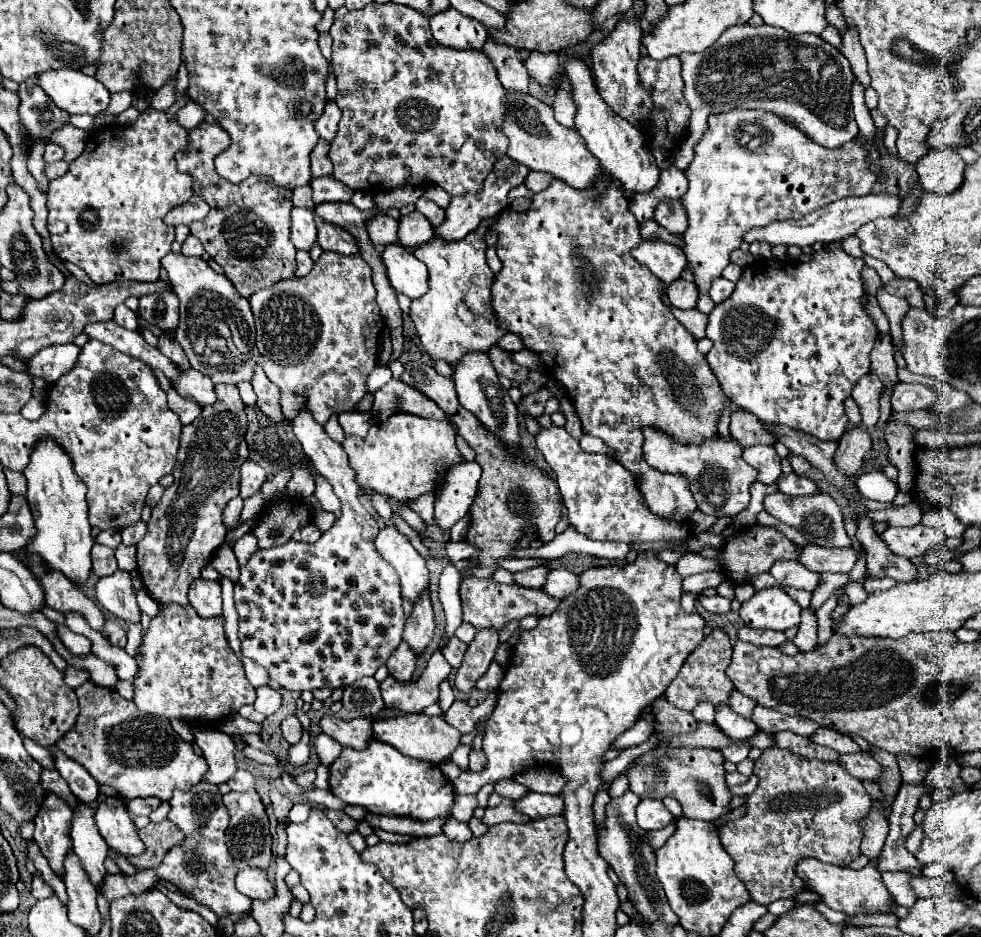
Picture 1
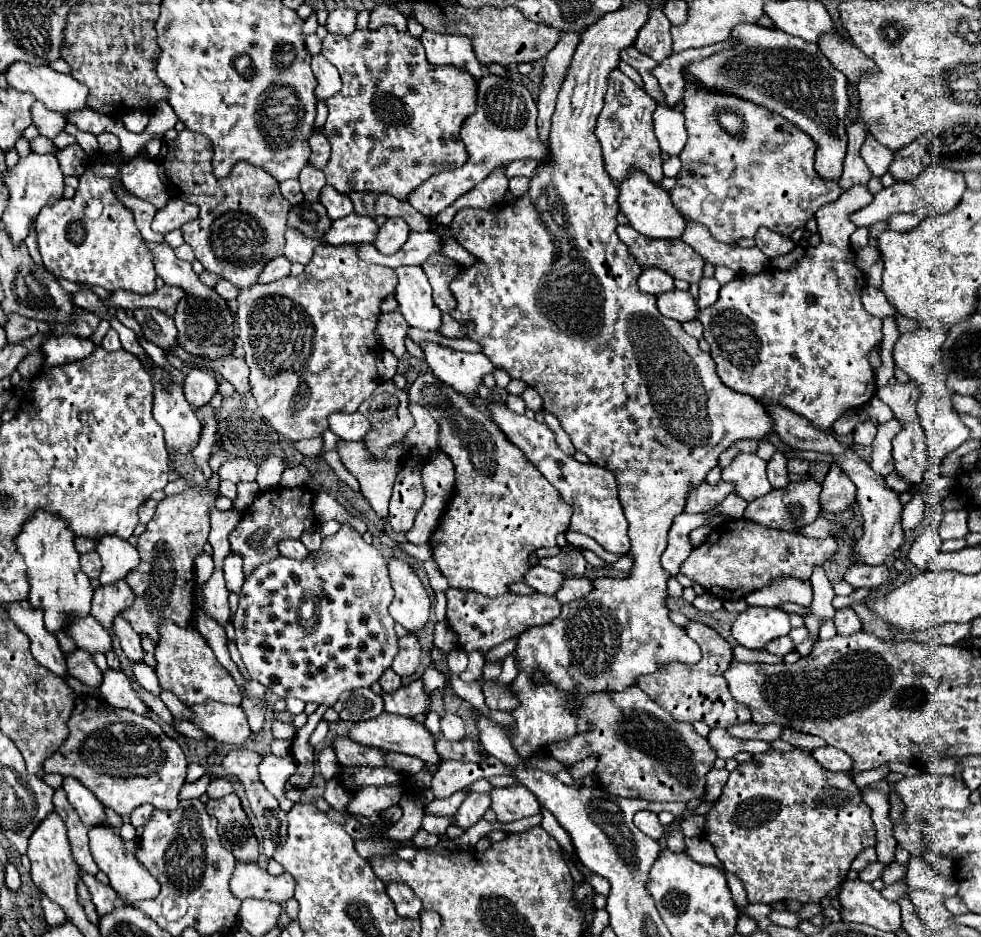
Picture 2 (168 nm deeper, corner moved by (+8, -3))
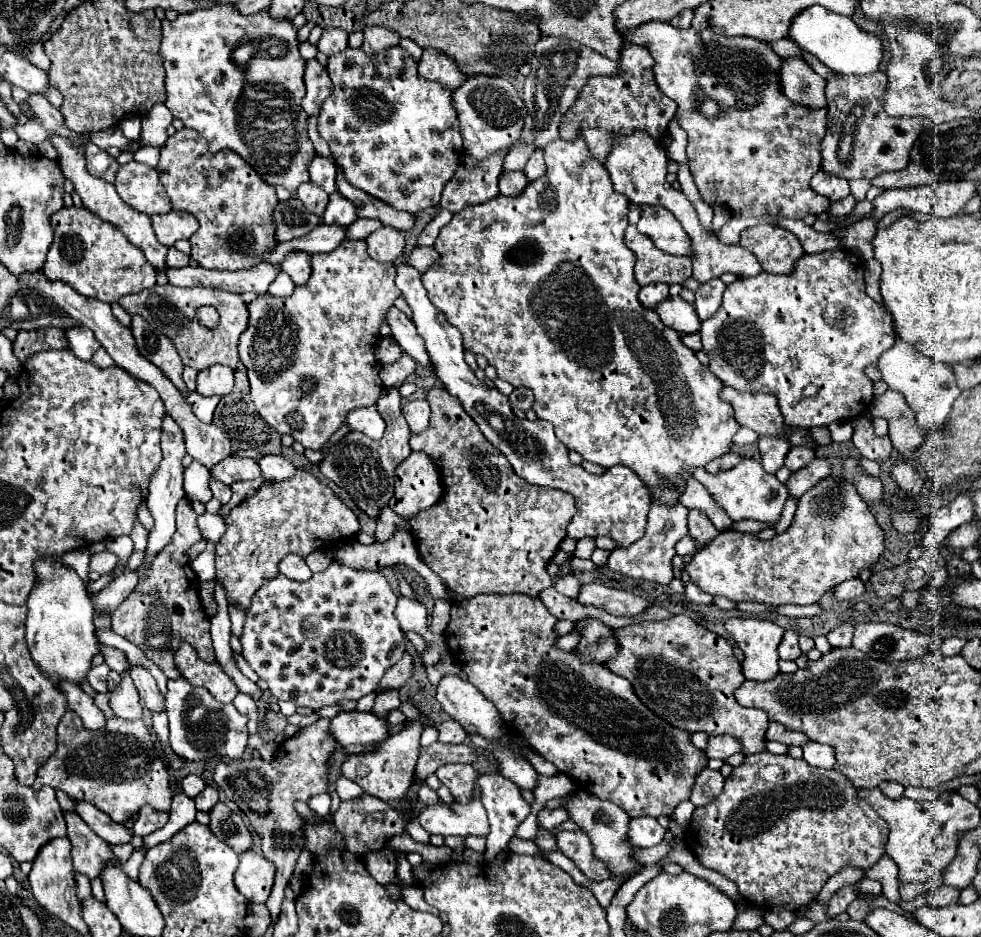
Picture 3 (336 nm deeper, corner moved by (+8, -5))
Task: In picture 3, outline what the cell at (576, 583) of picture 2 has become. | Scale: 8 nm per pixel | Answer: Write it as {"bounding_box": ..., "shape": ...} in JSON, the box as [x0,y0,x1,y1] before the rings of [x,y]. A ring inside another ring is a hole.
{"bounding_box":[576,584,650,616],"shape":[[[582,584],[576,600],[580,604],[592,604],[596,608],[604,608],[614,616],[636,616],[650,606],[646,600],[640,600],[640,596],[632,592],[608,588],[604,584]]]}

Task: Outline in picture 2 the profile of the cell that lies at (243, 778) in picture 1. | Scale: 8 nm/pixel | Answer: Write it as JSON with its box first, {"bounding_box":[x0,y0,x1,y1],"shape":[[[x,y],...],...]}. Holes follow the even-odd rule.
{"bounding_box":[206,778,232,798],"shape":[[[216,778],[208,784],[206,794],[208,798],[224,798],[226,794],[232,794],[232,784],[226,778]]]}

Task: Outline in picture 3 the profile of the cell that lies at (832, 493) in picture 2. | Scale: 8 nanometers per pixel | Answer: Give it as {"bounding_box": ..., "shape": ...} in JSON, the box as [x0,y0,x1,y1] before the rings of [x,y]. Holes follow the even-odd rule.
{"bounding_box":[686,478,884,604],"shape":[[[826,478],[810,488],[800,500],[794,514],[792,526],[772,540],[760,540],[756,534],[736,532],[732,528],[722,530],[710,544],[696,550],[692,560],[686,564],[690,580],[712,596],[724,596],[732,602],[766,602],[766,604],[814,604],[822,594],[836,584],[858,576],[866,566],[872,566],[884,550],[884,534],[878,528],[868,504],[858,492],[842,478]]]}

